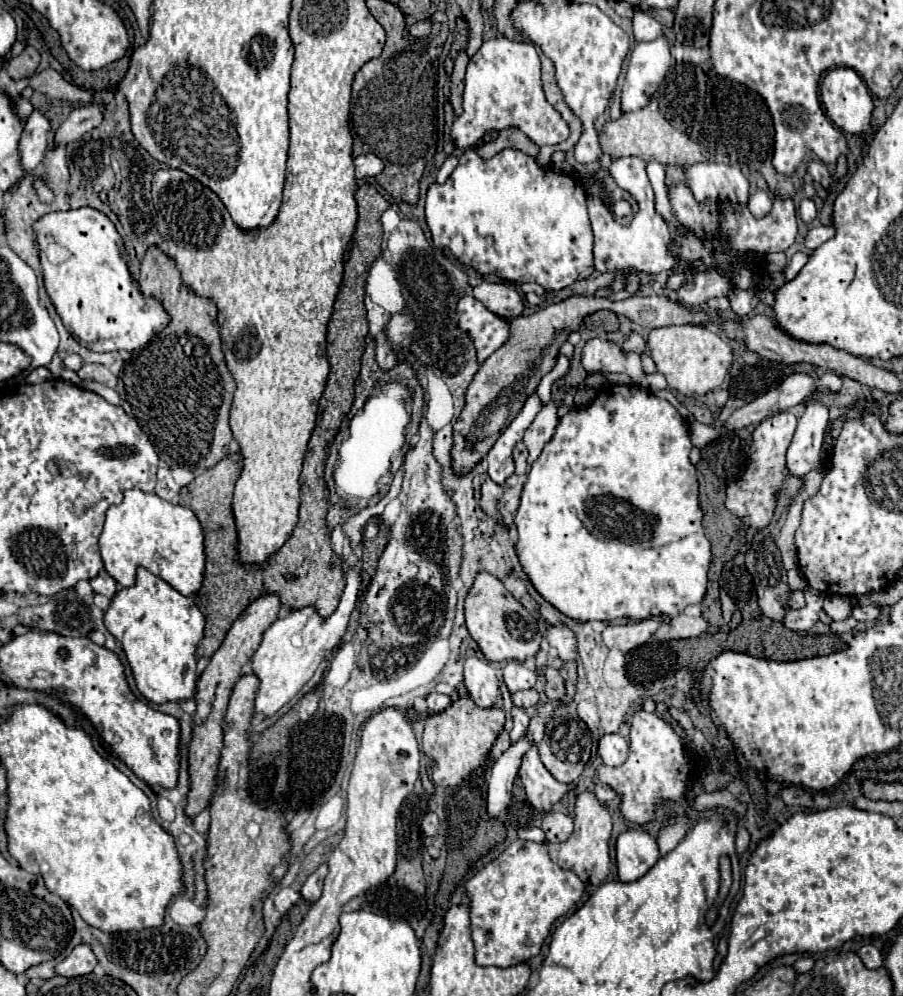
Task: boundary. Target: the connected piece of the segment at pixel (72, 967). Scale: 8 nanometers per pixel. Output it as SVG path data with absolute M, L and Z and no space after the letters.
M77 945L69 953L69 957L65 957L61 963L55 965L55 975L79 977L79 975L91 973L95 965L97 965L97 959L95 959L93 951L87 945Z

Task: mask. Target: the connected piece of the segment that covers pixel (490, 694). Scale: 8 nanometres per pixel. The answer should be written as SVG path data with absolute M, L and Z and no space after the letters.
M469 657L465 661L463 675L465 675L463 683L471 699L479 707L493 707L493 703L499 697L499 679L495 675L495 669L485 659Z

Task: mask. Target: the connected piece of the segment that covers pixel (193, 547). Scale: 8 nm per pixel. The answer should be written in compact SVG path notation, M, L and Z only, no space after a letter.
M141 489L125 491L123 501L111 505L105 513L99 549L105 571L121 587L131 587L135 583L135 571L139 565L163 581L169 581L173 589L187 597L193 597L201 587L205 569L201 523L191 509L173 505L155 493L145 493Z

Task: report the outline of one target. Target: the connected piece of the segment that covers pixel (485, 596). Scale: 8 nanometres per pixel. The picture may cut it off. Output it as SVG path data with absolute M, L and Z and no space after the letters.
M479 571L475 575L473 587L465 597L465 621L471 637L477 641L487 661L525 661L539 651L539 645L543 641L539 621L519 601L511 597L501 579L493 577L487 571Z

